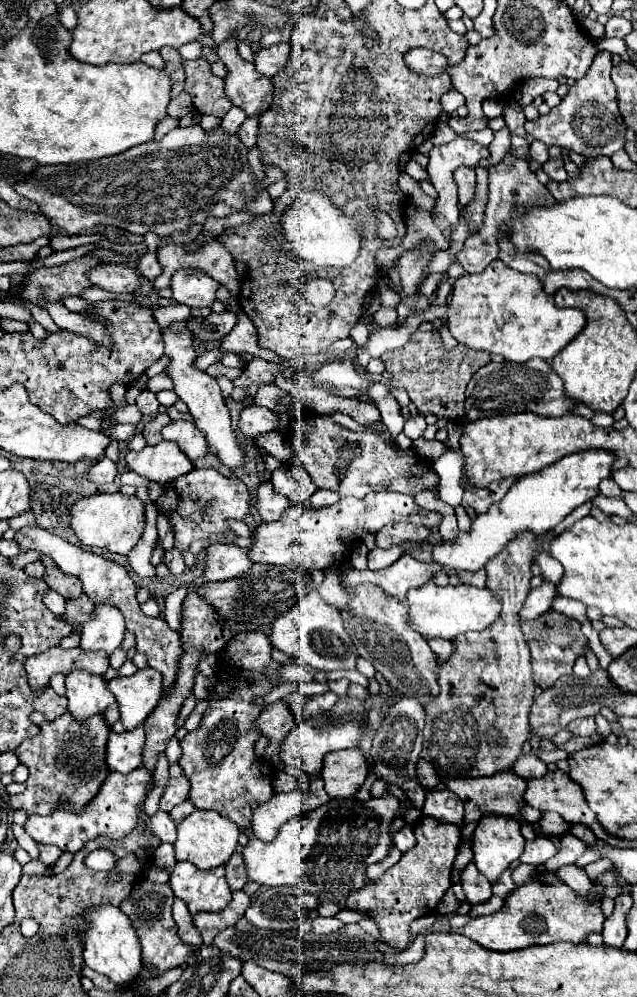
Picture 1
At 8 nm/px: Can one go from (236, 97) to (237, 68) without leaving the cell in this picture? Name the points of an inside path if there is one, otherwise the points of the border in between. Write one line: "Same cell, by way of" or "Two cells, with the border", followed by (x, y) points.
Same cell, by way of (236, 83)

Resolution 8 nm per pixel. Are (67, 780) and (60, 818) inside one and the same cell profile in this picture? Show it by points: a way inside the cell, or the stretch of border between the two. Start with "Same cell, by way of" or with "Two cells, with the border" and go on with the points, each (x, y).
Two cells, with the border (29, 816), (50, 815), (61, 805), (68, 805), (74, 810), (86, 807), (95, 798), (103, 781), (110, 774)

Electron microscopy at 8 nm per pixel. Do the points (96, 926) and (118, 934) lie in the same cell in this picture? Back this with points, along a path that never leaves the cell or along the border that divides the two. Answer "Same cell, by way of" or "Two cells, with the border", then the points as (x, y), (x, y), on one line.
Same cell, by way of (99, 926), (108, 936)

